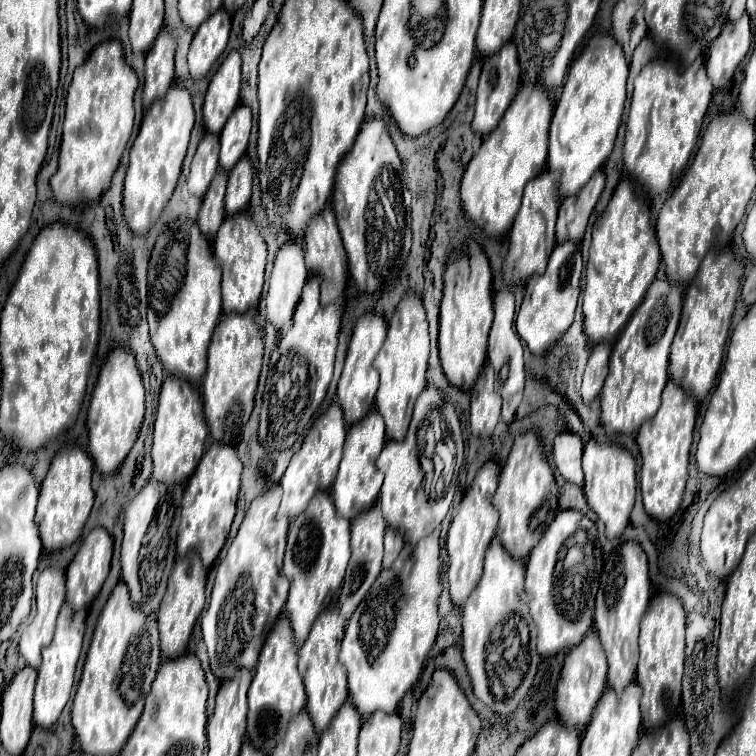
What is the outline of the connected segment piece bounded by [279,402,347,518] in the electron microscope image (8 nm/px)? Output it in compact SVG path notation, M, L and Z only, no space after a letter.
M331 404L327 408L325 414L321 414L309 434L305 436L303 444L301 444L301 450L293 456L291 464L287 466L283 478L281 478L281 488L283 488L283 498L281 498L281 508L279 512L289 516L289 518L295 518L299 516L309 500L313 498L313 494L317 490L329 490L333 480L335 480L335 474L337 474L337 468L339 468L339 462L341 462L341 454L343 454L343 442L345 442L345 432L347 432L347 424L343 420L343 412L339 408L339 404Z

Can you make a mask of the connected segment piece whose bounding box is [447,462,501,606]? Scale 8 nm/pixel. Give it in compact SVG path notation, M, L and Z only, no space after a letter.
M485 462L483 468L475 474L469 490L465 492L457 514L453 516L449 534L447 534L447 552L449 552L449 592L455 606L463 606L473 588L477 586L483 572L483 554L497 528L497 508L493 506L493 494L497 490L497 476L501 468L495 462Z

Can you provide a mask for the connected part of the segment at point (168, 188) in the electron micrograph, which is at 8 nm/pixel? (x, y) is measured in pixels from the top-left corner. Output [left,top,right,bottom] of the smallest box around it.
[123,82,195,236]

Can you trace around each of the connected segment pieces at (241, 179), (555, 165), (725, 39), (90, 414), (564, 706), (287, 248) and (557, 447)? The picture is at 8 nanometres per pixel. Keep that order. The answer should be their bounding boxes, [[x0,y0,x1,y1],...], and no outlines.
[[225,154,253,214],[547,34,629,198],[707,14,749,88],[87,348,145,474],[555,630,607,728],[267,240,307,328],[553,432,583,486]]

